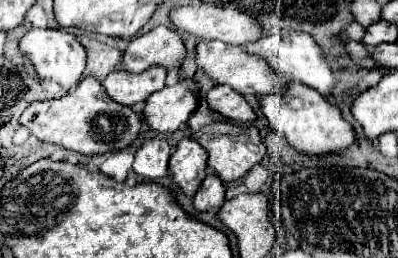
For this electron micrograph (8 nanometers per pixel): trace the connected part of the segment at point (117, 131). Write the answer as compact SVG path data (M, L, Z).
M85 76L83 82L79 82L77 88L73 92L67 92L63 98L37 100L29 104L19 116L19 122L27 126L33 136L37 136L37 140L59 144L67 150L75 150L85 156L123 150L139 136L139 130L143 128L141 114L129 106L121 106L111 100L105 94L103 84L93 76Z

